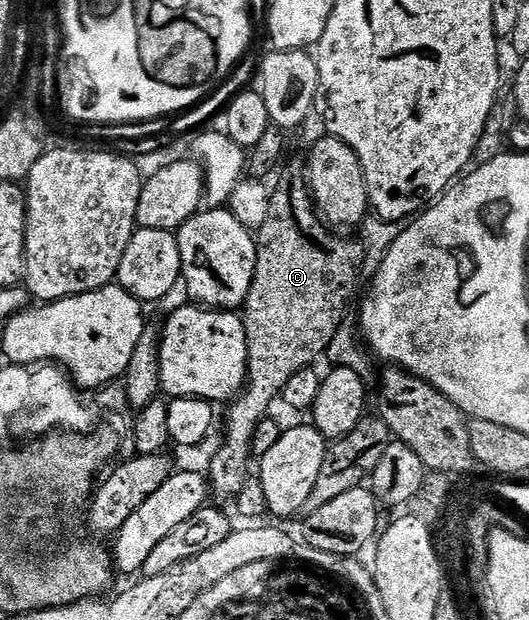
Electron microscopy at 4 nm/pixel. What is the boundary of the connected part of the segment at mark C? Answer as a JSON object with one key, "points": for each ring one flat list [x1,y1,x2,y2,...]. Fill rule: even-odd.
{"points":[[283,196,270,199,267,210,267,217,263,220,255,234,258,252,258,263,255,264,254,282,251,284,250,291,247,292,246,300,243,305,243,317,245,320,245,331,247,332,247,356,249,357,249,376,245,379,244,387,240,394,236,395,228,403,229,415,225,418,225,439,221,442,221,447,217,450,217,455,213,458,213,463,210,464,209,470,207,469,207,478,211,483,211,490,214,495,222,494,223,497,232,499,240,492,244,484,245,478,251,474,249,469,249,460,251,461,252,455,252,436,255,432,256,425,266,418,270,413,269,410,273,406,273,401,276,403,280,399,283,392,283,384,287,384,287,380,291,380,291,376,295,376,295,372,304,370,314,365,313,361,320,359,324,355,325,350,328,348,331,338,335,336,336,329,339,328,341,321,347,316,345,309,349,306,349,294,353,293,357,288,357,278,362,277,362,266,364,264,364,250,361,242,356,239,343,238,337,232,331,232,326,239,313,238,309,239,309,234,305,234,305,230,301,230,301,222,292,217,292,205,289,200]]}

